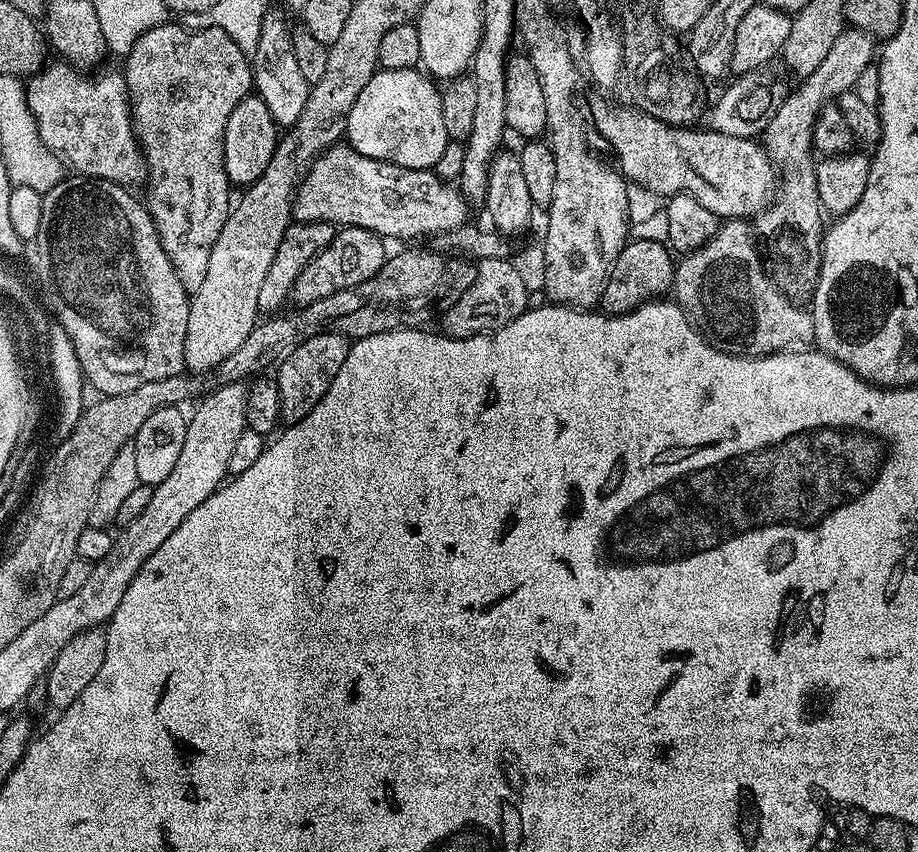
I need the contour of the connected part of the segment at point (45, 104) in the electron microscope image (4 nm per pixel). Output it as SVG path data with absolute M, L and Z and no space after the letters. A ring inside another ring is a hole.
M67 62L59 63L60 64L49 63L47 66L41 68L39 72L35 73L35 75L27 81L24 90L30 110L36 119L38 134L42 138L42 142L55 156L60 157L61 161L63 161L69 169L72 167L73 170L76 171L73 173L79 174L81 177L95 178L98 180L111 180L113 184L121 186L133 186L132 184L138 183L139 180L141 183L141 181L145 179L146 169L144 167L144 157L140 154L140 145L136 139L136 130L132 126L132 106L128 103L128 87L126 86L123 75L121 75L119 71L116 71L104 72L101 76L90 77L92 75L85 74L83 71L73 68L72 65Z

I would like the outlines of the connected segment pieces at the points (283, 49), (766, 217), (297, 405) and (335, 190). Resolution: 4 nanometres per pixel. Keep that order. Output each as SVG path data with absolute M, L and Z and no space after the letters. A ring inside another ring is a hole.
M272 10L264 13L258 46L250 53L250 63L255 95L260 96L262 102L266 102L266 110L270 110L277 125L296 124L306 106L310 85L306 82L306 78L302 78L302 74L298 71L298 62L294 59L290 24Z
M846 28L840 32L819 66L809 76L803 77L801 84L804 85L775 105L762 133L762 147L773 165L778 166L782 183L775 199L755 217L754 232L762 249L762 263L768 279L793 302L799 301L799 296L807 297L820 276L822 209L812 160L812 127L822 105L851 91L864 68L873 63L872 44L873 39L859 29ZM783 228L788 232L780 232Z
M320 332L310 337L279 361L274 383L277 394L280 395L280 420L285 425L297 424L326 394L330 382L342 370L342 362L346 362L346 354L350 347L347 336L336 332Z
M344 142L333 144L312 161L294 197L294 216L297 221L364 228L381 238L397 236L400 240L408 240L411 236L432 238L437 234L453 231L467 221L464 219L468 216L468 208L469 201L460 195L459 187L448 182L442 183L435 171L403 168L397 164L389 164L387 160L375 160L358 154Z

